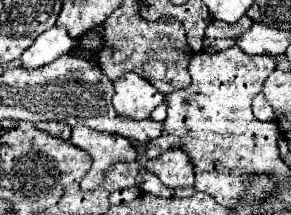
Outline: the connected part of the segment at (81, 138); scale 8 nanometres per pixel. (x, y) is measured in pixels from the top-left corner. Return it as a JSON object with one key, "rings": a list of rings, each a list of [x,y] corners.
{"rings":[[[77,125],[73,127],[73,135],[69,141],[75,147],[85,149],[93,157],[89,173],[81,179],[83,191],[97,189],[103,177],[107,175],[107,169],[111,169],[111,165],[121,161],[123,163],[137,161],[137,149],[131,145],[131,141],[115,133],[99,133],[83,125]]]}

